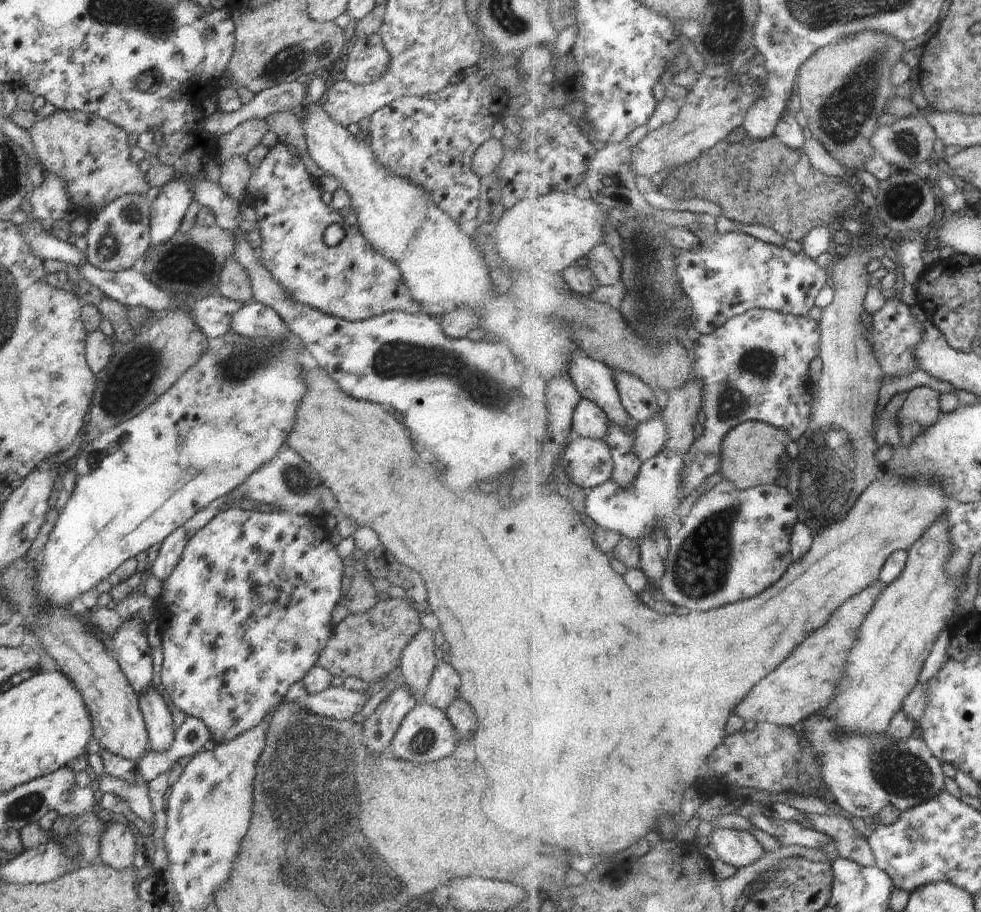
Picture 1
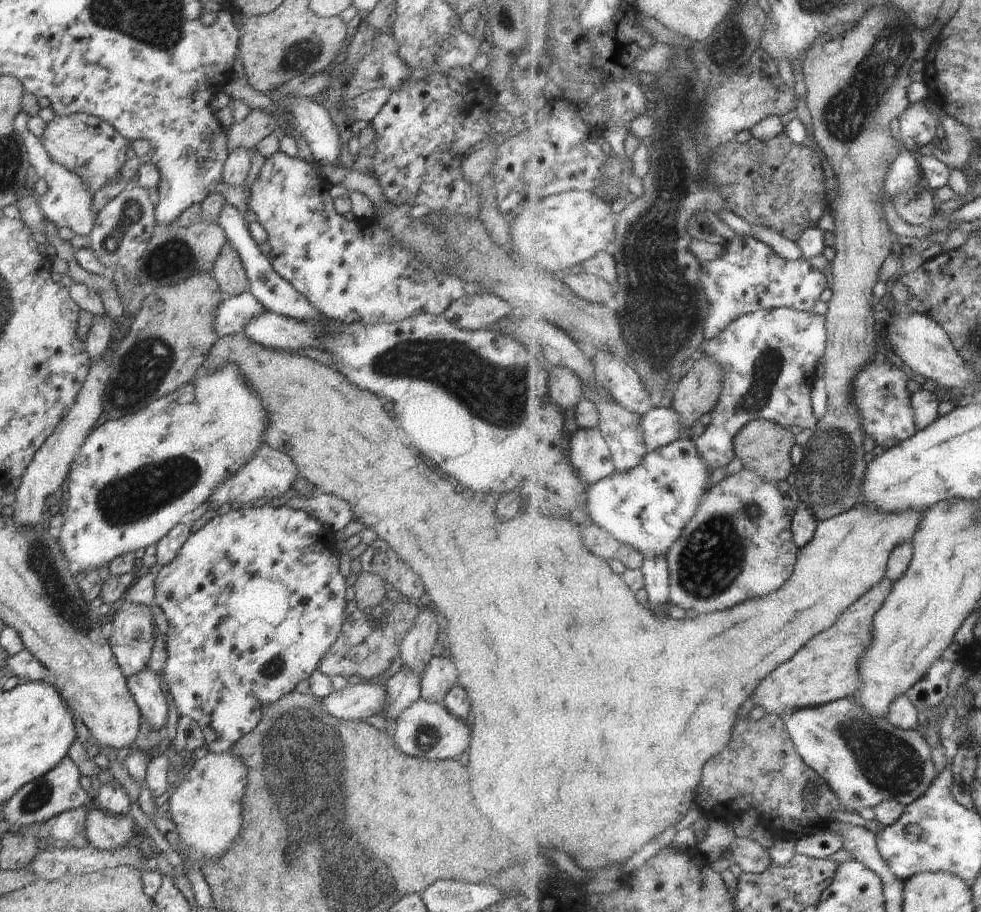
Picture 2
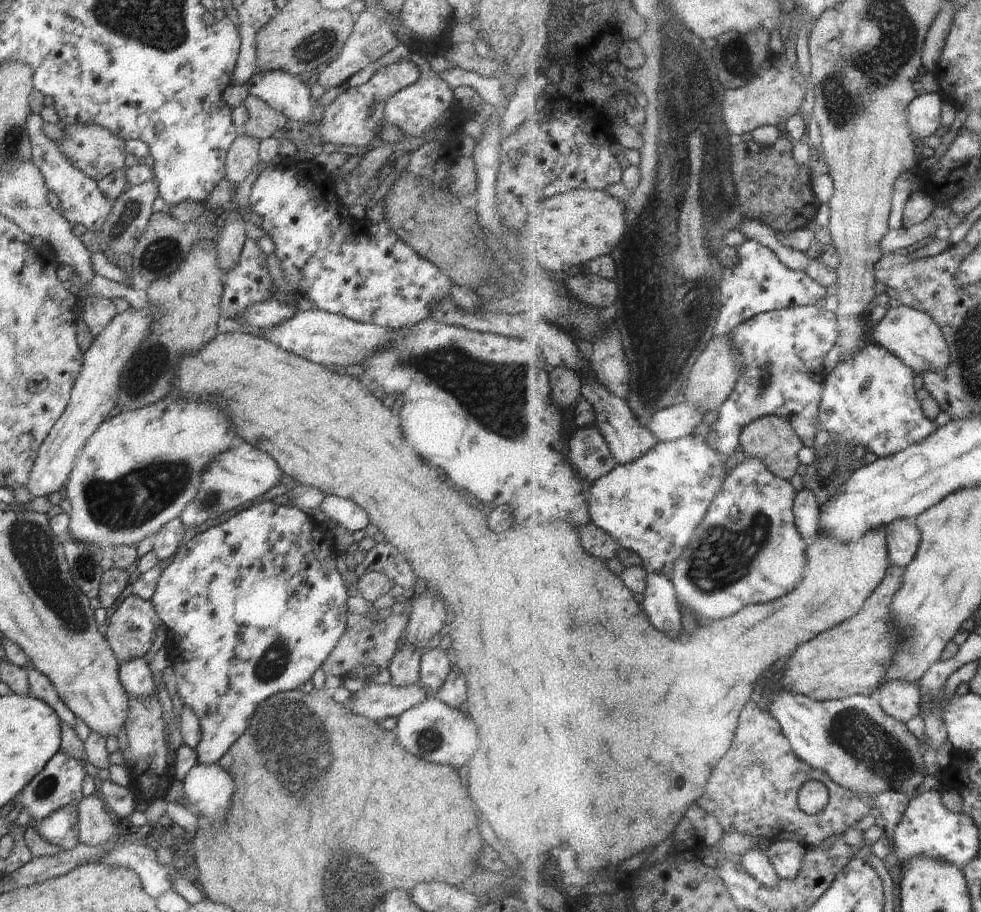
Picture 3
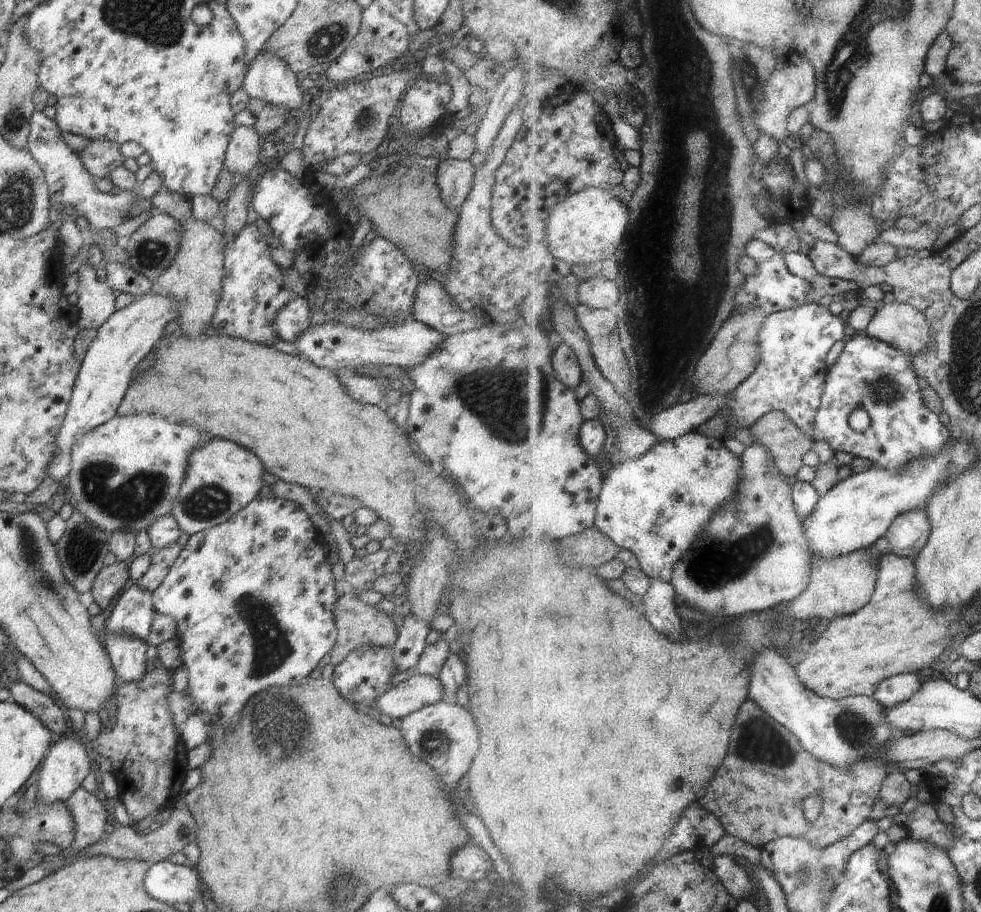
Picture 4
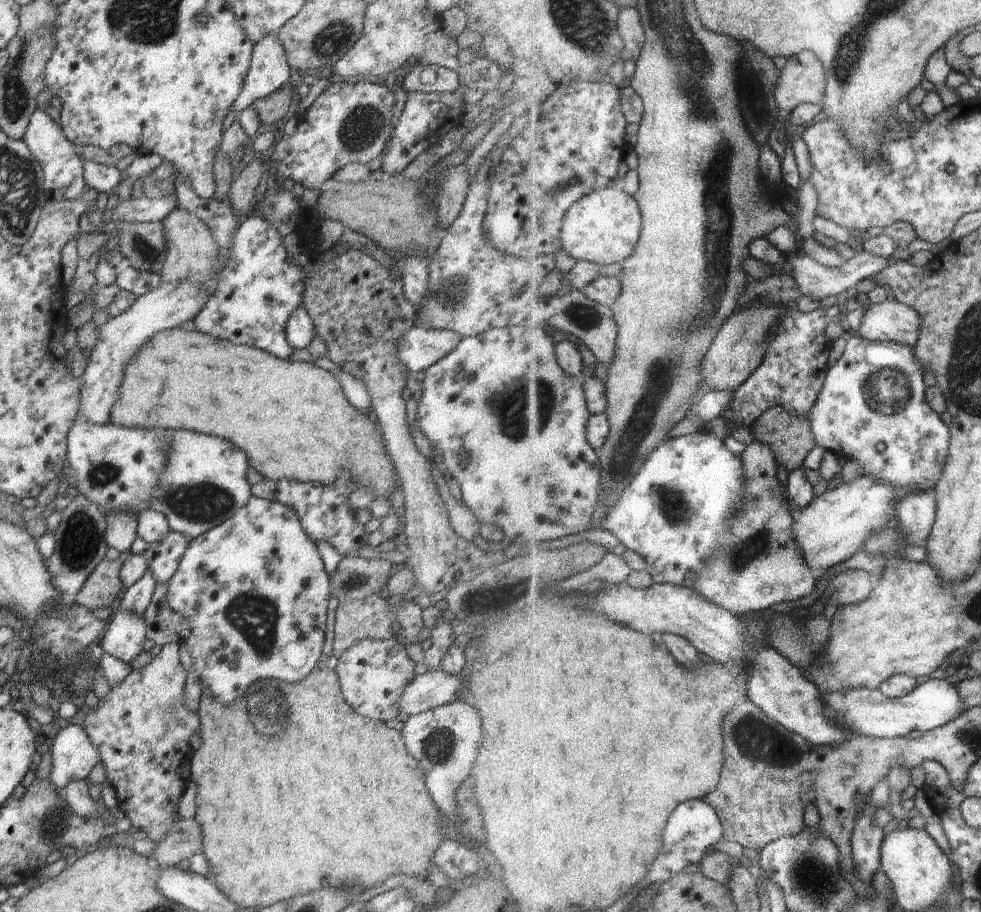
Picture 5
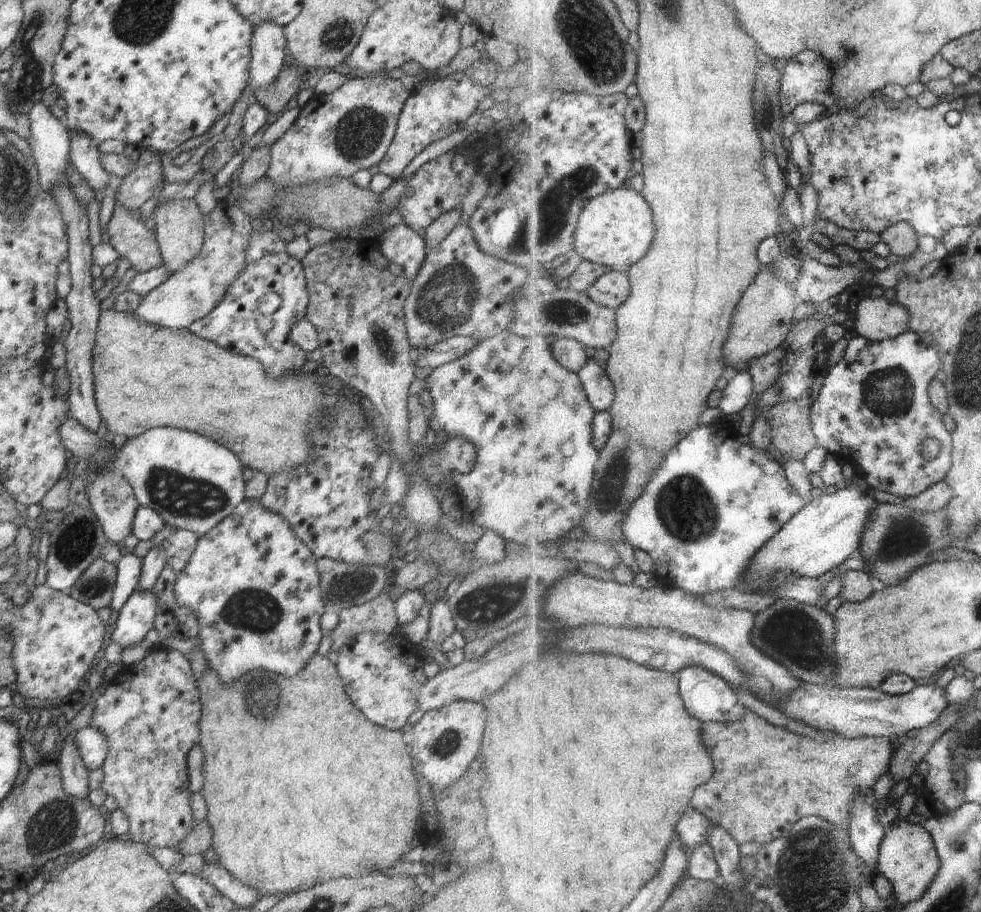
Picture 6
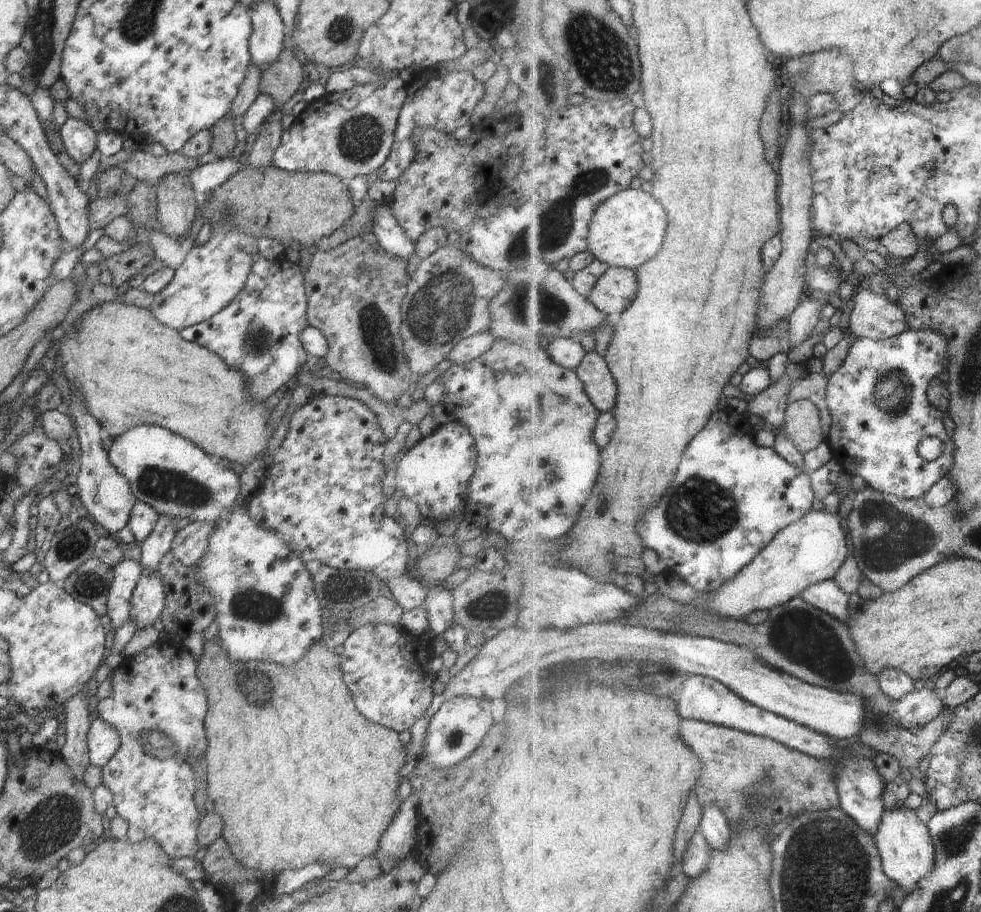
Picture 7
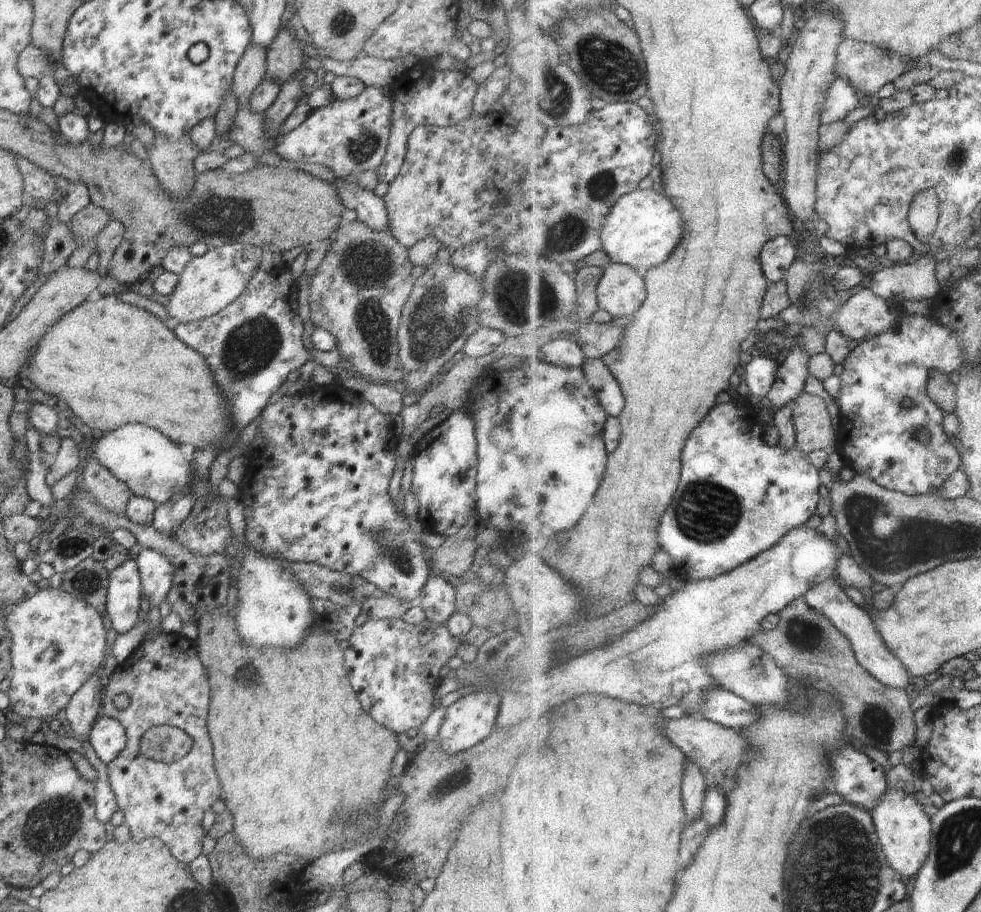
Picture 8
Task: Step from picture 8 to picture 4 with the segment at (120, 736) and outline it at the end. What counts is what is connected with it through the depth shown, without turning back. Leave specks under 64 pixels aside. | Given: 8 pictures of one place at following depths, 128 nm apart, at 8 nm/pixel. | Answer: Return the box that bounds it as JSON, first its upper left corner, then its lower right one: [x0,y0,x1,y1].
[38,731,92,802]

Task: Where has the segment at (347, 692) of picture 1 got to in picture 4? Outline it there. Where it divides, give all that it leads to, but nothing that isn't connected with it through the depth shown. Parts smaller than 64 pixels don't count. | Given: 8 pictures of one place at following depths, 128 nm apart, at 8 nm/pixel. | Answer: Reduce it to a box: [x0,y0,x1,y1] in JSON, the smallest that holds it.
[367,673,444,719]

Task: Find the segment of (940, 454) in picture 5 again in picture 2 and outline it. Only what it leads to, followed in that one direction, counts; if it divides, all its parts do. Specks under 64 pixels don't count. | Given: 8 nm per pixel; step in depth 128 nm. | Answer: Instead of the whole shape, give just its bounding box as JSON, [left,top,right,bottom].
[854,354,918,450]

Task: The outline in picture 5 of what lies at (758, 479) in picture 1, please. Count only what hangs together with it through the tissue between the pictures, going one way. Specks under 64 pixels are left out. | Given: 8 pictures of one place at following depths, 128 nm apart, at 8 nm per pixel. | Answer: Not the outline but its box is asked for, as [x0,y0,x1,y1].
[752,406,817,474]

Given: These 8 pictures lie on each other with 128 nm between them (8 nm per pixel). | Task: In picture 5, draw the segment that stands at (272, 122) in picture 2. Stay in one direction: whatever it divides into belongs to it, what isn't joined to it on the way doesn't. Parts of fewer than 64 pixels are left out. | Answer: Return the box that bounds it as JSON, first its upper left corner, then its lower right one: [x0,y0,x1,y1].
[252,81,296,126]

